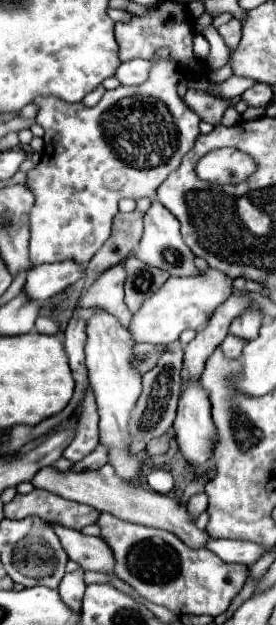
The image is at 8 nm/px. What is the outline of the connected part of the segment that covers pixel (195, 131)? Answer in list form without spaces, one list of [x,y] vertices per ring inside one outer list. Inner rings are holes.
[[[163,50],[163,54],[153,60],[151,78],[143,86],[119,86],[117,90],[109,90],[93,108],[87,108],[81,102],[67,104],[65,100],[53,96],[37,96],[33,100],[37,106],[35,122],[45,130],[45,152],[41,162],[27,172],[25,182],[35,194],[35,204],[29,212],[31,266],[63,260],[87,264],[111,236],[111,222],[117,214],[117,202],[121,198],[153,198],[155,190],[167,178],[167,174],[179,166],[183,154],[193,148],[193,142],[199,136],[199,118],[179,98],[177,82],[179,72],[175,66],[171,66],[171,62],[167,62],[167,50]]]

